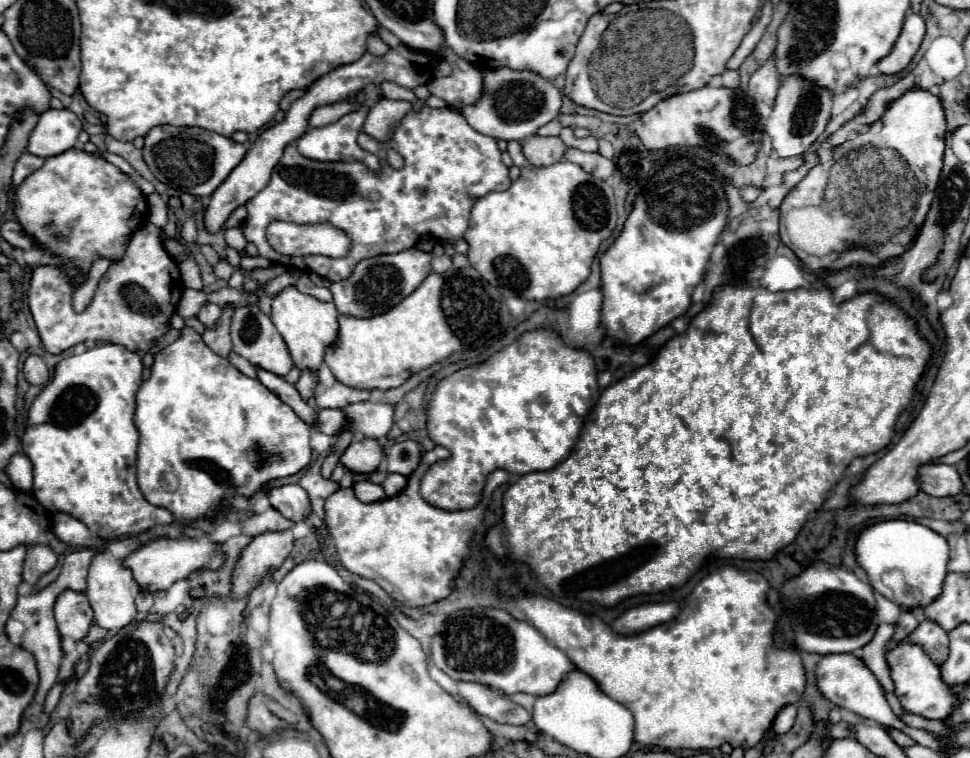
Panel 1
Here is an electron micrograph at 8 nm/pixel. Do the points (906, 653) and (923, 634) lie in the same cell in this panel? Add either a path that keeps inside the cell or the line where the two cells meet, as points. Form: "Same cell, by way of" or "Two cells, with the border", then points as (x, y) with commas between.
Two cells, with the border (906, 639), (909, 639), (911, 644), (921, 647), (925, 654), (929, 655), (929, 658), (940, 667)

